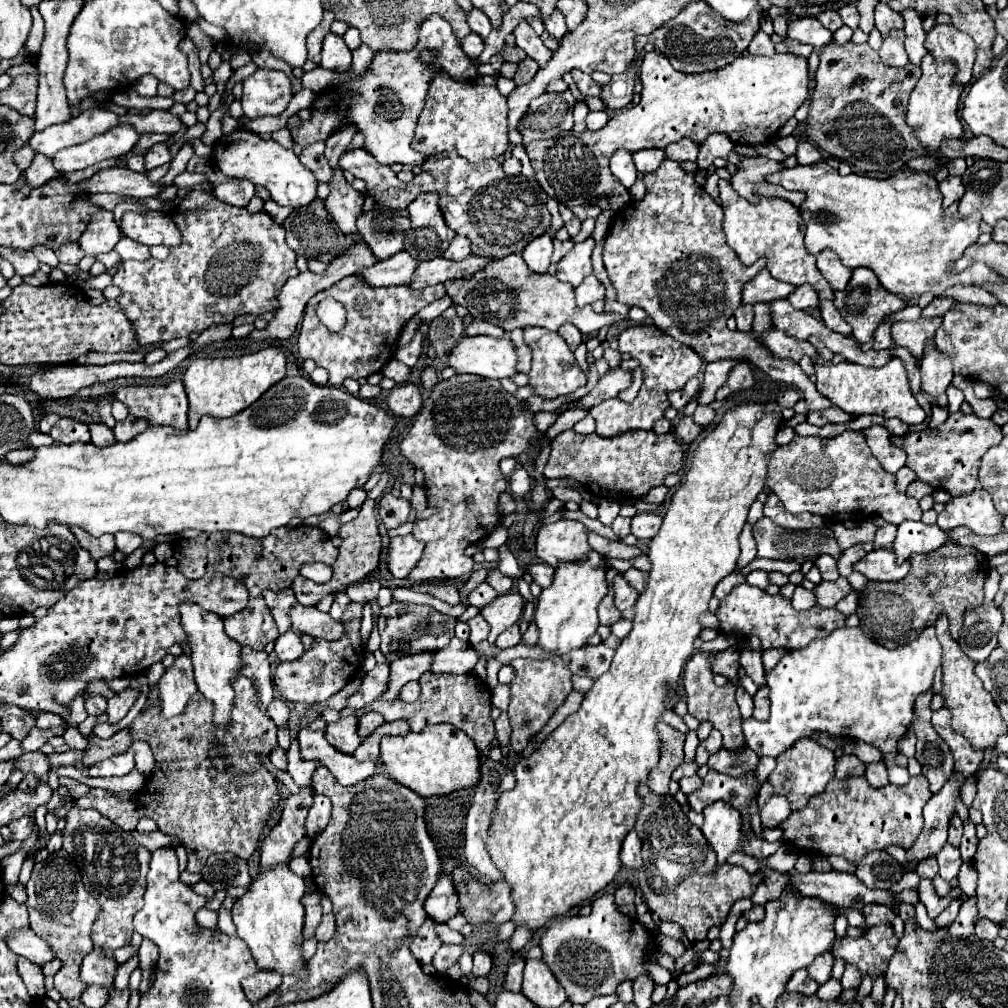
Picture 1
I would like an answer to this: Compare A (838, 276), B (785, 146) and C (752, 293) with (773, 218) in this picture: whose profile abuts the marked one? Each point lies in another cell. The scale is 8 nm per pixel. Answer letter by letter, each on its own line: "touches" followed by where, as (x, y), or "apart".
A: touches (818, 270)
B: apart
C: touches (779, 279)

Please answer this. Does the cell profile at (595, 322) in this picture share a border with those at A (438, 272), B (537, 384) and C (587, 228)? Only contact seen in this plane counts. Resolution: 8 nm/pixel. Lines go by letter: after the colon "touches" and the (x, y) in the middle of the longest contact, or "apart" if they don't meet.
A: touches (468, 276)
B: touches (540, 327)
C: apart

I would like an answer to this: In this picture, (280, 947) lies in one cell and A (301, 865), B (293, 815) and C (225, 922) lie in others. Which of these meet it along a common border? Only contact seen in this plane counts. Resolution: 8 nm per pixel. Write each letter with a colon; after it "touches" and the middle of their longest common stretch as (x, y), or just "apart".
A: touches (295, 873)
B: touches (274, 867)
C: touches (232, 921)

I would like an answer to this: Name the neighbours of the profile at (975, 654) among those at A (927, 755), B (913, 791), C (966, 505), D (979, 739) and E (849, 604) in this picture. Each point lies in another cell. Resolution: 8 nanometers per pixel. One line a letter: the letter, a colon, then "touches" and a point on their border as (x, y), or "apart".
A: apart
B: apart
C: apart
D: touches (965, 653)
E: apart

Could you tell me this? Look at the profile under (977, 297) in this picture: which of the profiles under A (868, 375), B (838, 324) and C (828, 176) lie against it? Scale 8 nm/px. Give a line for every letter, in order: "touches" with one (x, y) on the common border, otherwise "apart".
A: apart
B: apart
C: touches (961, 286)

